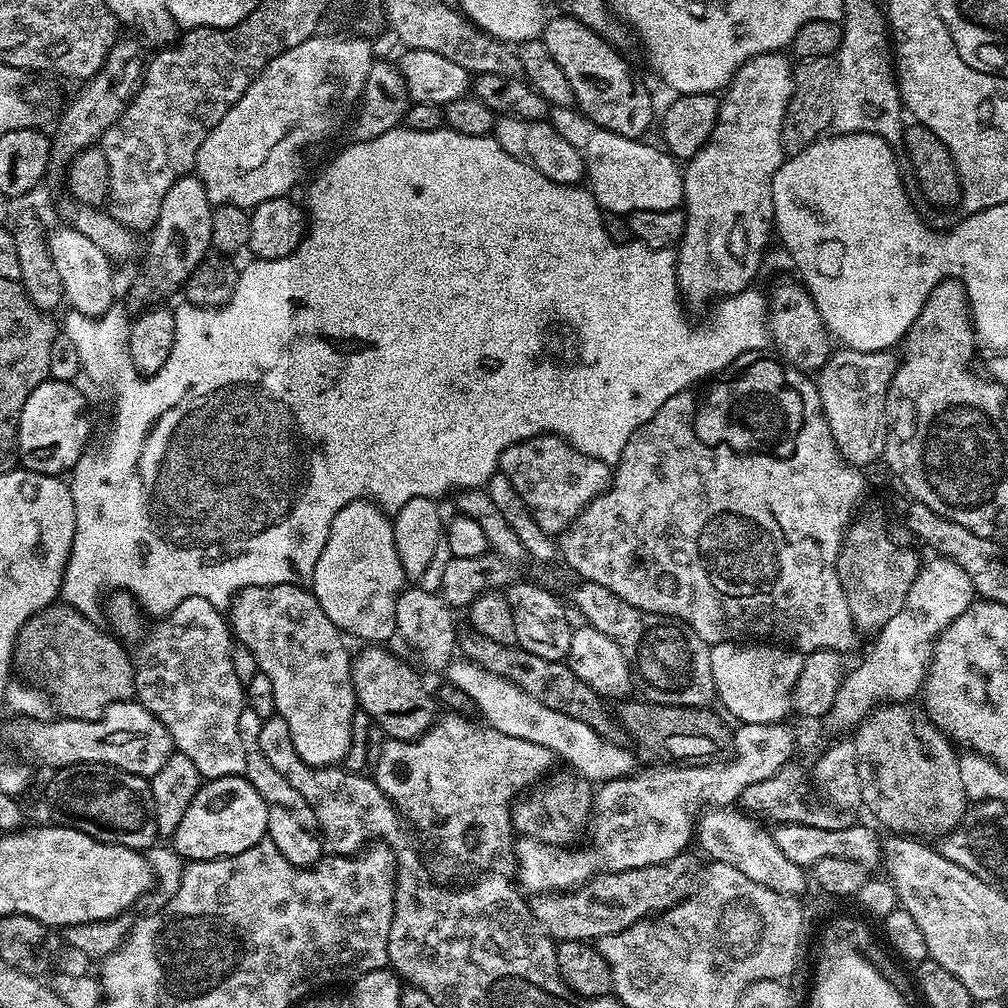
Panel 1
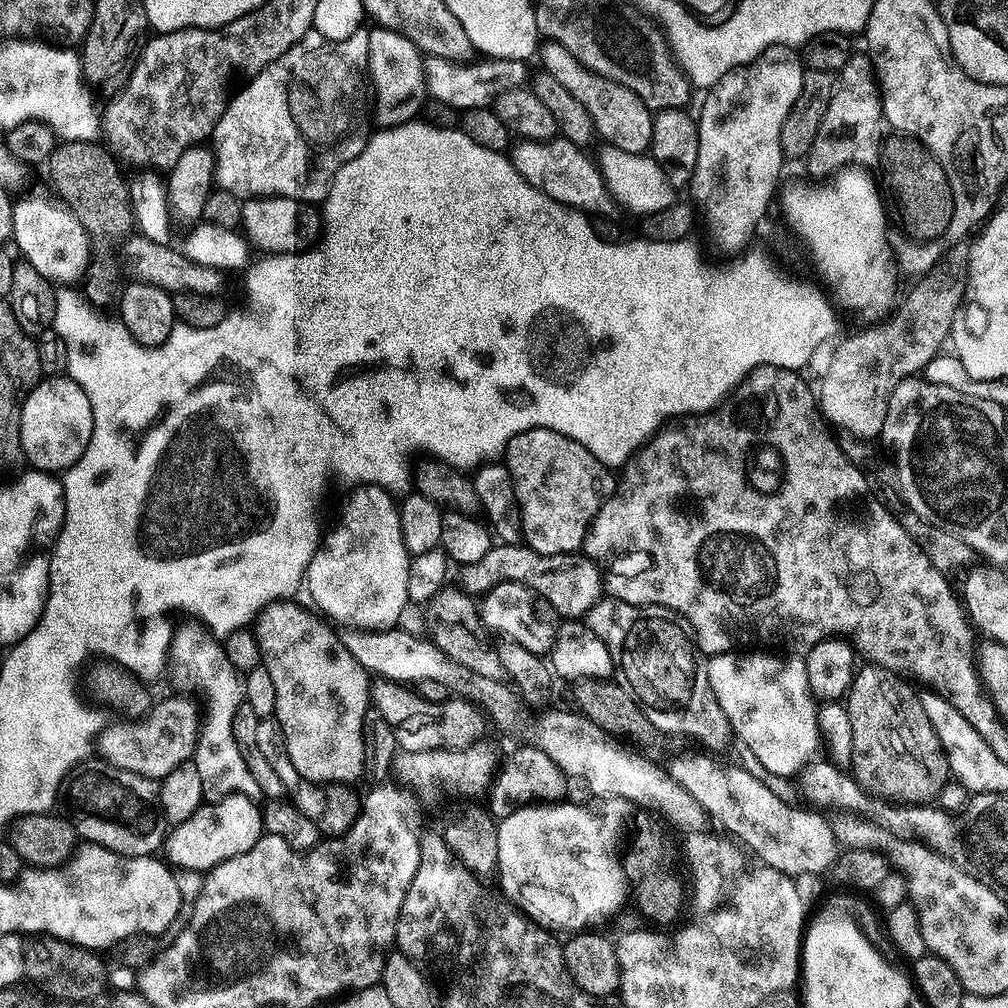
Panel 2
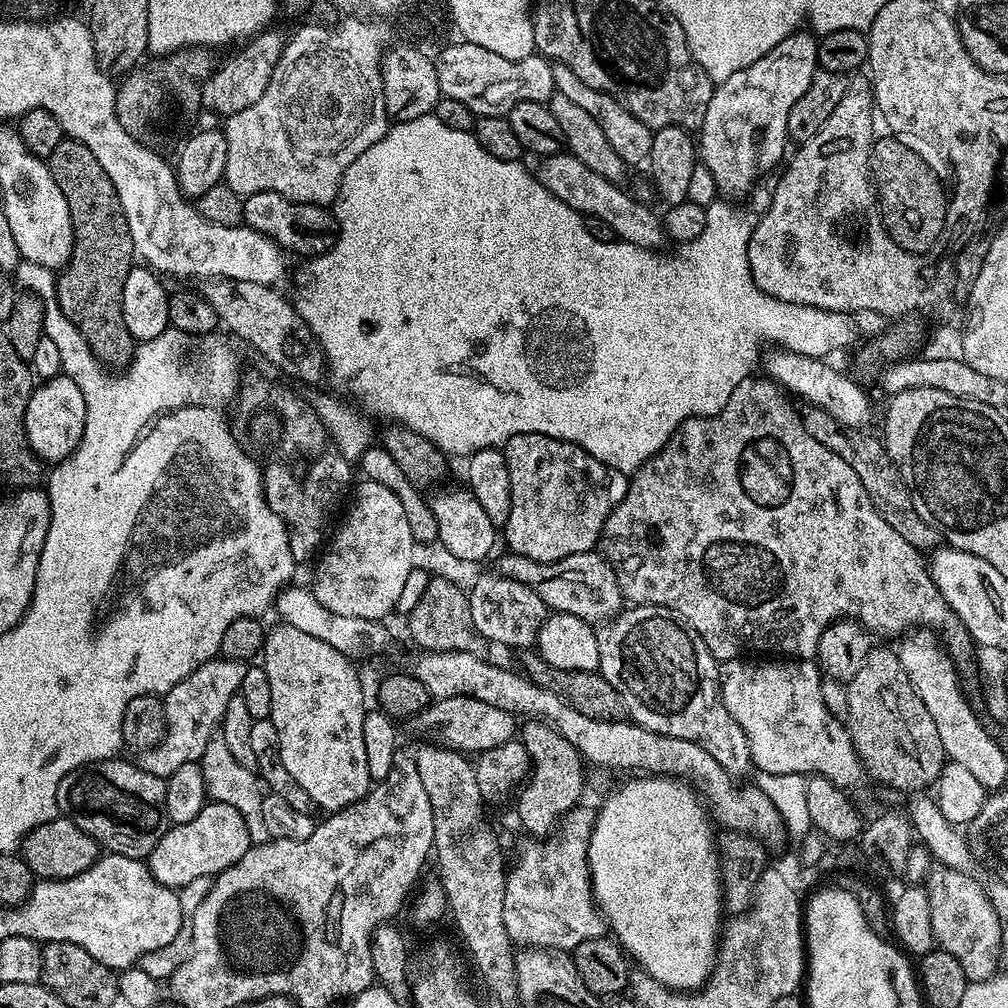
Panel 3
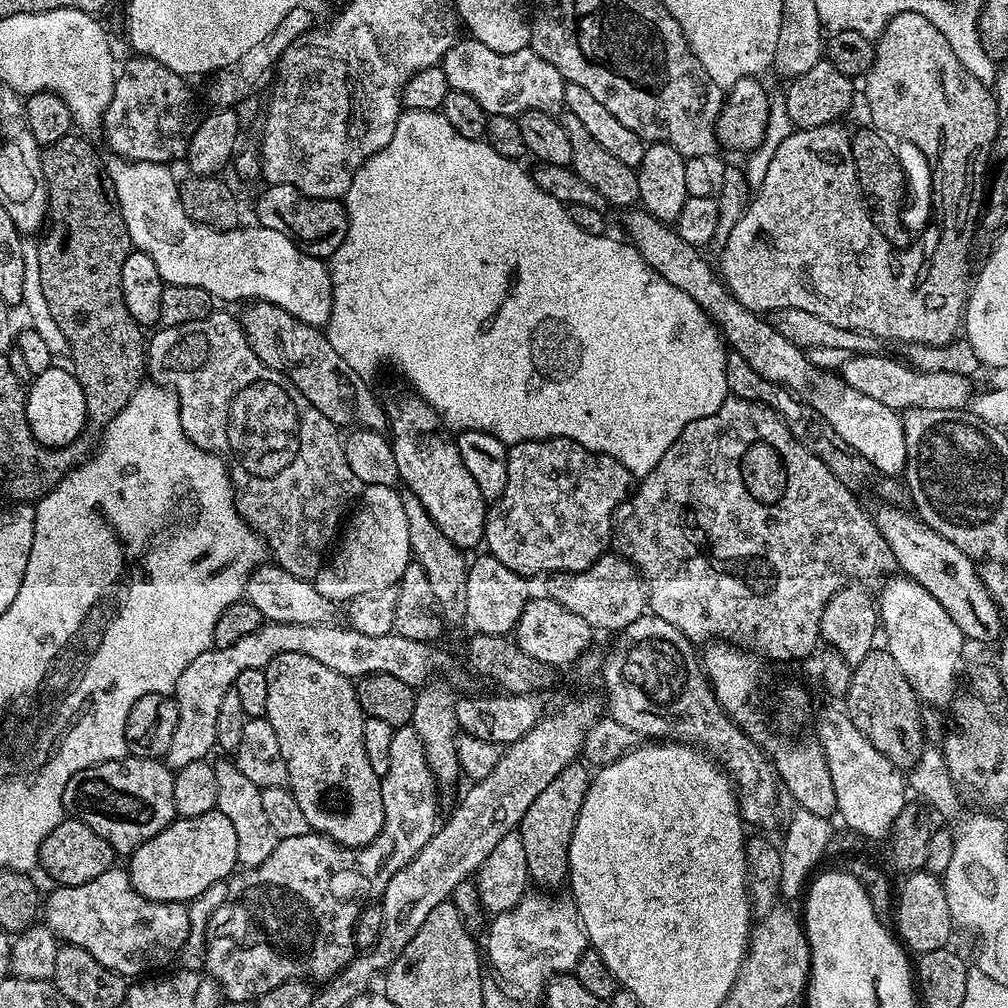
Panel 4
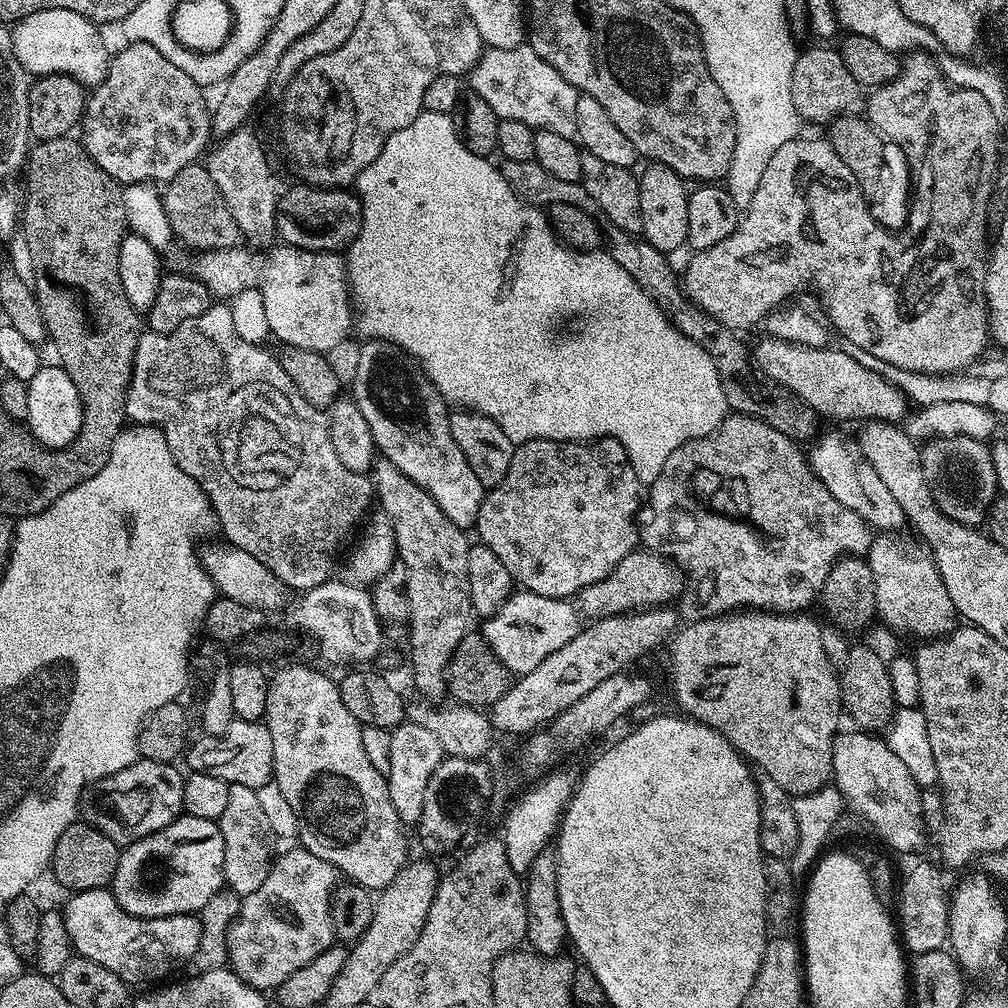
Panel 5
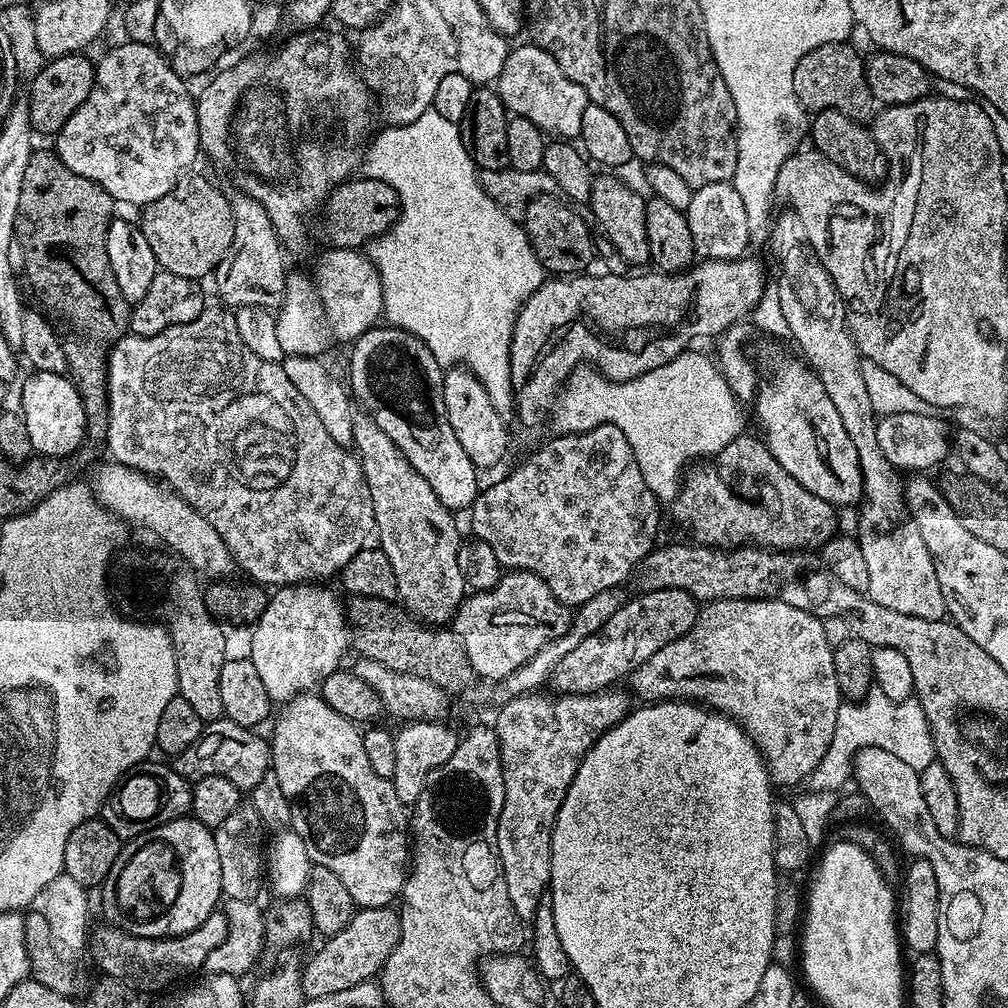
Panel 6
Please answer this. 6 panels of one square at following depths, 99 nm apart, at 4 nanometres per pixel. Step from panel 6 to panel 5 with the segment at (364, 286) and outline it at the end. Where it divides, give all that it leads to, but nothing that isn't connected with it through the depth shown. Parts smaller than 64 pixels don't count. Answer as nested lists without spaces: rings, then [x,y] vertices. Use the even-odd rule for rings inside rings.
[[[272,246],[267,251],[243,247],[219,248],[216,252],[199,253],[190,268],[191,275],[203,282],[216,298],[233,298],[240,291],[256,288],[260,292],[263,323],[267,331],[269,328],[281,340],[281,345],[332,354],[347,338],[348,331],[351,333],[354,328],[354,305],[345,261],[334,252],[307,252],[304,248],[291,246]]]

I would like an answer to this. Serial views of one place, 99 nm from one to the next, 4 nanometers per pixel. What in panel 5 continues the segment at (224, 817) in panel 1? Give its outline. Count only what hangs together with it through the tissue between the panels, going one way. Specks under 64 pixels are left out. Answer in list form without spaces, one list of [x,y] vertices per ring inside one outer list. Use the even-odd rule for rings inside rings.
[[[182,814],[174,822],[170,822],[170,826],[134,841],[121,851],[118,870],[114,870],[110,891],[118,906],[126,910],[126,914],[134,914],[143,920],[198,914],[204,909],[206,902],[210,902],[210,898],[214,898],[214,894],[218,894],[225,887],[225,858],[226,850],[219,823]]]

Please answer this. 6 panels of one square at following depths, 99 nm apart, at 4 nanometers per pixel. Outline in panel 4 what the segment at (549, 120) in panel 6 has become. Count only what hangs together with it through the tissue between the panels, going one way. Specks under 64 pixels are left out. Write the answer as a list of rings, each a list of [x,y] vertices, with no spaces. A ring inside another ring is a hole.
[[[471,38],[457,39],[454,46],[446,52],[442,61],[449,89],[462,91],[478,102],[488,116],[519,116],[523,112],[538,110],[539,112],[559,113],[564,108],[565,81],[546,58],[542,58],[531,47],[523,48],[510,54],[502,54],[498,50],[490,50],[490,46],[482,46],[482,42]]]

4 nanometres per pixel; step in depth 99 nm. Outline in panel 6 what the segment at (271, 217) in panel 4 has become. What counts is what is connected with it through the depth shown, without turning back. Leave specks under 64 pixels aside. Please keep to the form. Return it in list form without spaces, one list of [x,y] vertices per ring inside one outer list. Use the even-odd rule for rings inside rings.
[[[369,176],[349,178],[343,184],[336,185],[328,198],[326,213],[328,221],[324,224],[324,236],[334,248],[363,249],[383,232],[389,232],[400,216],[398,194],[386,182]]]

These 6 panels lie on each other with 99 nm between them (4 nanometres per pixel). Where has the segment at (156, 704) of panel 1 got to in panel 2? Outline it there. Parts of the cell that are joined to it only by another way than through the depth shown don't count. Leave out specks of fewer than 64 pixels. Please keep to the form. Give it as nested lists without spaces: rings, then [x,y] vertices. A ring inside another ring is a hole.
[[[192,623],[196,624],[184,624],[181,628],[179,625],[173,631],[170,649],[170,672],[172,668],[173,678],[185,688],[185,693],[201,692],[204,695],[199,735],[191,763],[198,766],[198,775],[209,797],[219,798],[229,794],[259,797],[258,782],[254,782],[253,775],[247,769],[234,736],[234,714],[244,703],[241,673],[231,665],[223,643],[203,623]]]

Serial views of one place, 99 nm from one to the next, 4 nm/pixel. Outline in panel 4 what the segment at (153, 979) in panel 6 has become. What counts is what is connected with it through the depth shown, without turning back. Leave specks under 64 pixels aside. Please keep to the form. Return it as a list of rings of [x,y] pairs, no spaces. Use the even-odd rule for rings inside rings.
[[[113,866],[90,882],[82,886],[53,887],[53,892],[47,893],[42,904],[42,920],[48,925],[49,930],[54,933],[63,943],[73,944],[79,948],[85,948],[102,966],[114,970],[119,976],[125,978],[140,978],[151,968],[159,964],[168,964],[175,961],[184,949],[186,938],[190,934],[194,923],[193,913],[187,903],[175,904],[174,902],[154,902],[142,898],[138,890],[130,882],[127,871],[123,867]]]

